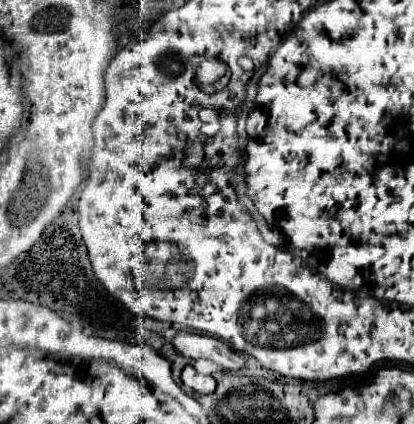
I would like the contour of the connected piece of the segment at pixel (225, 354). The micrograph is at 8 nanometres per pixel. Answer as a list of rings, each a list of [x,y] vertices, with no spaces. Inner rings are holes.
[[[177,332],[175,338],[171,340],[173,348],[177,354],[185,358],[207,358],[215,364],[219,364],[223,370],[239,370],[245,364],[245,358],[237,352],[233,352],[225,342],[219,338],[207,336],[207,334],[187,334],[187,332]]]

